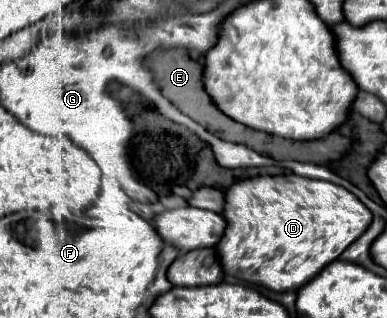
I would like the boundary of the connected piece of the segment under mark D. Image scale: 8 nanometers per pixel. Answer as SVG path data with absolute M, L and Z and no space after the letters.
M263 175L263 177L253 177L253 179L245 179L245 181L237 181L233 183L227 193L225 193L225 211L223 211L223 217L227 221L227 227L225 227L225 235L223 239L217 243L217 255L221 255L221 267L227 275L231 277L237 277L249 285L257 285L257 287L265 287L265 289L271 289L271 291L297 291L299 287L303 287L307 281L311 281L325 265L329 265L331 261L335 261L371 223L371 213L369 209L353 195L349 193L347 189L335 185L335 183L329 183L329 181L319 181L319 179L309 179L309 177L299 177L299 175Z

